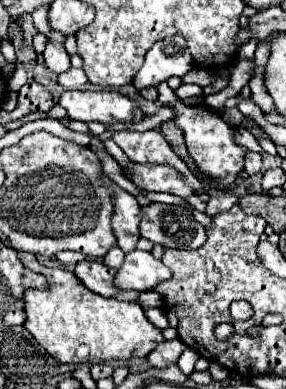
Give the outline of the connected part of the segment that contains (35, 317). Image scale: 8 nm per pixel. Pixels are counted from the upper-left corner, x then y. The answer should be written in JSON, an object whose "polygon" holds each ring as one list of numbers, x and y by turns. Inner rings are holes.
{"polygon":[[36,262,34,270,40,270,50,286,46,290,36,290,28,288,24,292,24,310,26,310,26,322,24,328,38,340,38,344,56,360,60,362,90,362,90,360,128,360,132,356,144,358,150,354,150,350,156,348,164,340,162,332,152,326,144,310,138,302,120,302,116,298,104,298,98,296,96,292,90,292,78,278,74,278,72,272,62,270,62,268,44,268,42,264]]}

